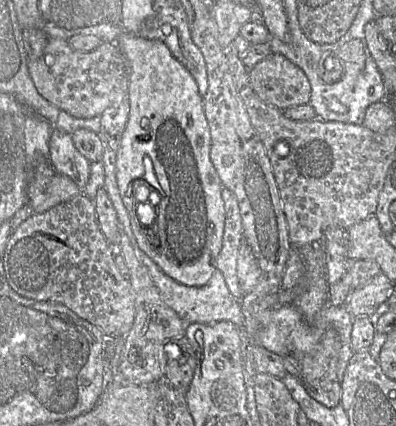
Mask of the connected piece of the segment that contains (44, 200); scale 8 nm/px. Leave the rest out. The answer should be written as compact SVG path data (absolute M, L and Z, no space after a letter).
M57 173L52 177L45 190L29 200L32 214L40 214L71 200L81 193L78 186L67 176Z

